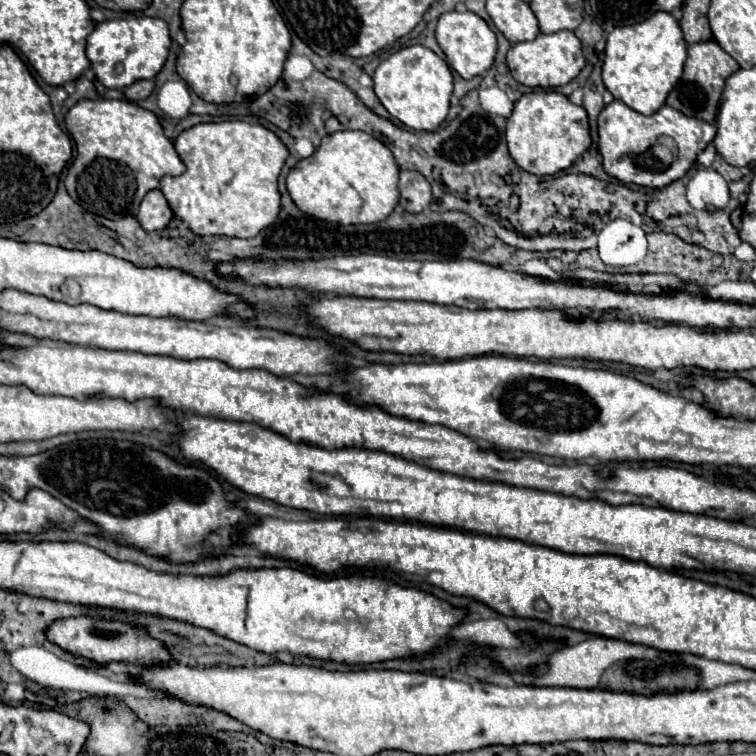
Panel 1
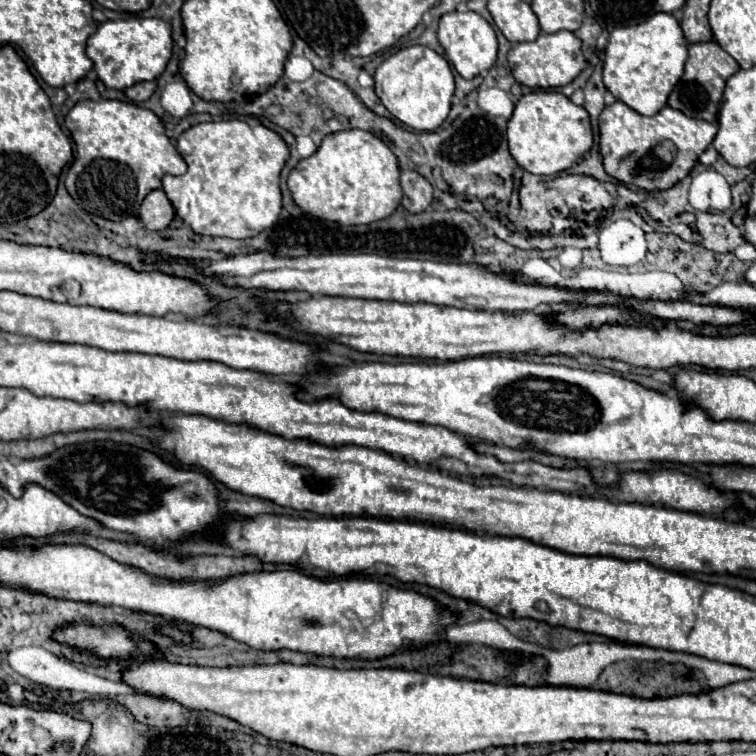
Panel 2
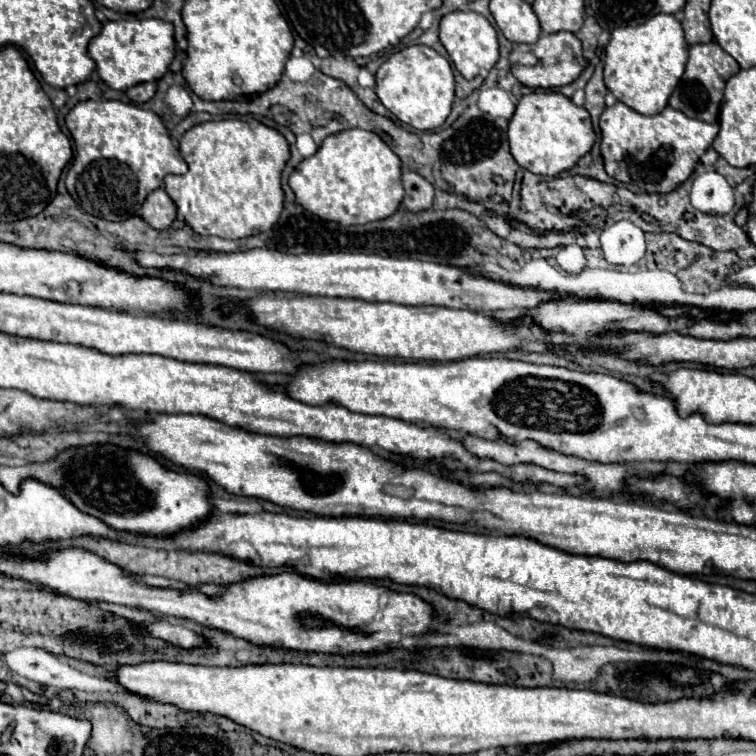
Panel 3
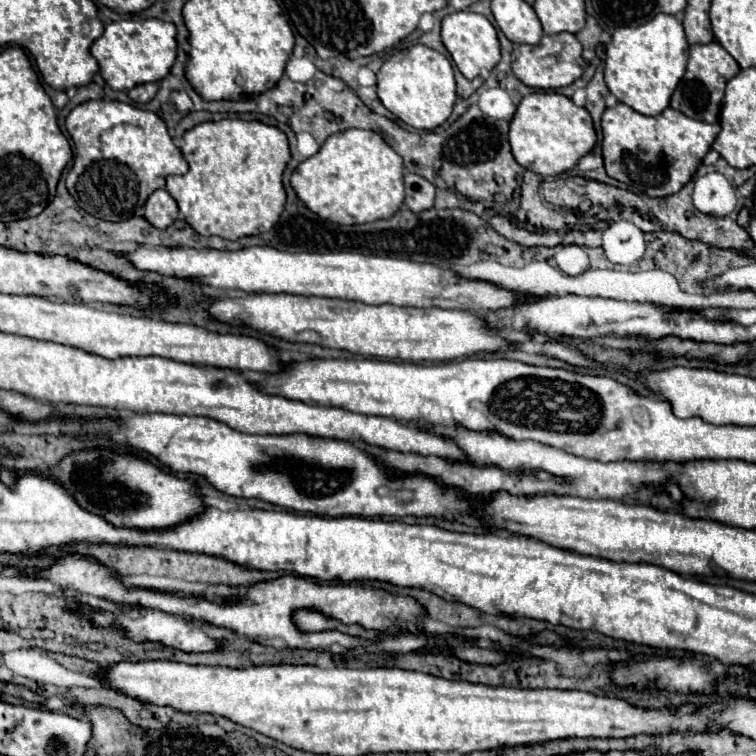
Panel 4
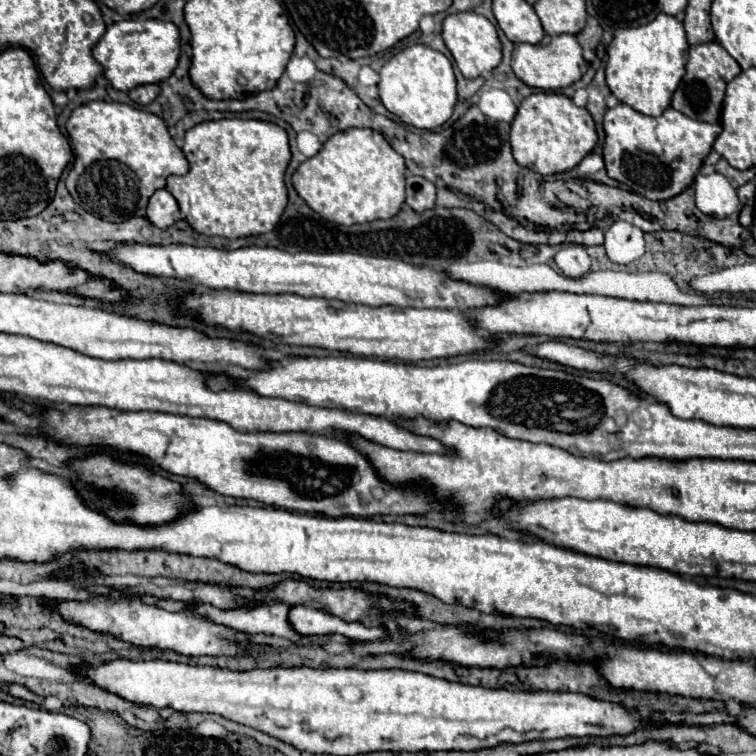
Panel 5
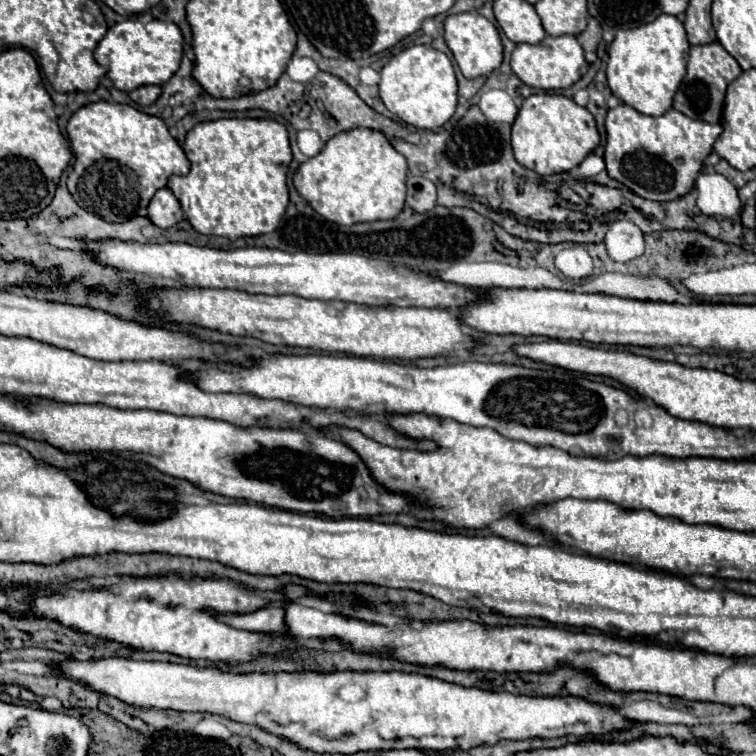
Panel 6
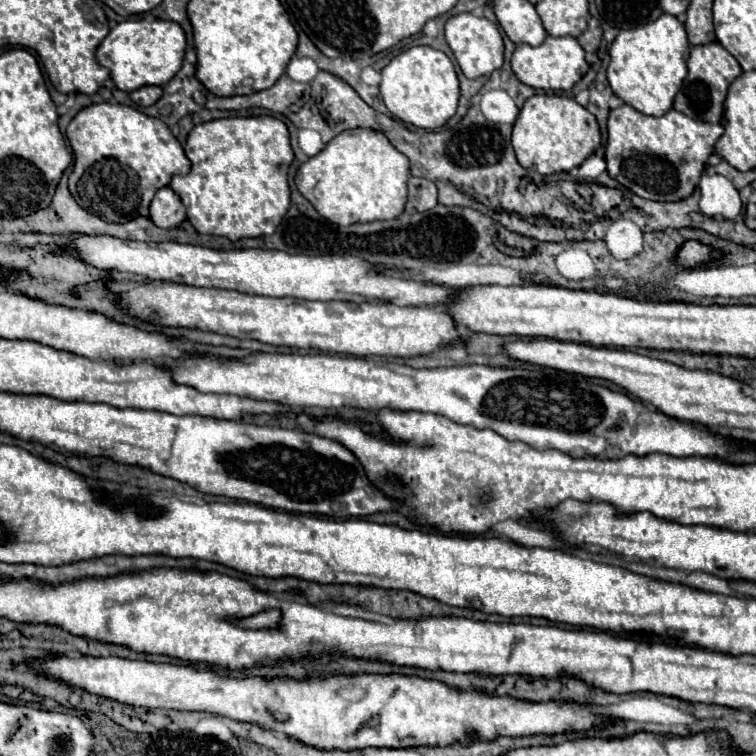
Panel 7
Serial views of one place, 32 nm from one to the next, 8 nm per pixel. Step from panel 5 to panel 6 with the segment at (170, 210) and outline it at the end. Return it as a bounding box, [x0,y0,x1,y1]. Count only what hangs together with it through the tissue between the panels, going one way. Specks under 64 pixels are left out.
[148,188,184,228]

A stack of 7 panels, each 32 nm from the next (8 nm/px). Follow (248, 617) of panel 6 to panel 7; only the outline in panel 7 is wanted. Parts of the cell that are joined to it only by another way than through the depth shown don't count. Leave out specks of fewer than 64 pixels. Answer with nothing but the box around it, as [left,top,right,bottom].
[236,610,280,628]

